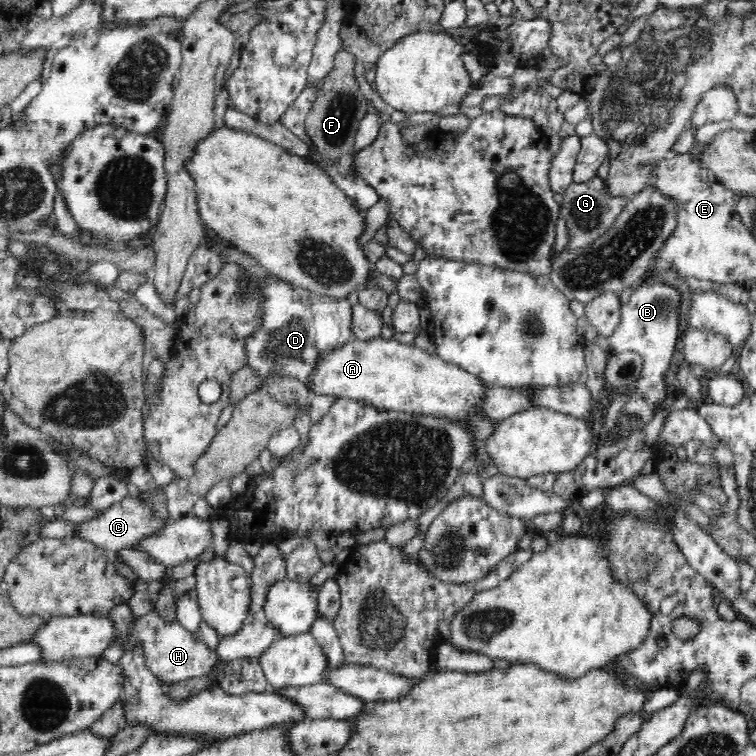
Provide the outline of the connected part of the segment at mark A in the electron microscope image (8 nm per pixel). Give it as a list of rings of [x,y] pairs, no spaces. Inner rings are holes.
[[[394,338],[362,341],[351,339],[347,344],[321,355],[306,382],[312,396],[326,394],[336,398],[364,401],[377,409],[406,413],[433,414],[452,420],[467,420],[475,436],[477,463],[488,462],[484,440],[492,434],[494,424],[480,417],[476,410],[483,398],[483,383],[469,372],[430,355],[413,345],[400,344]]]

